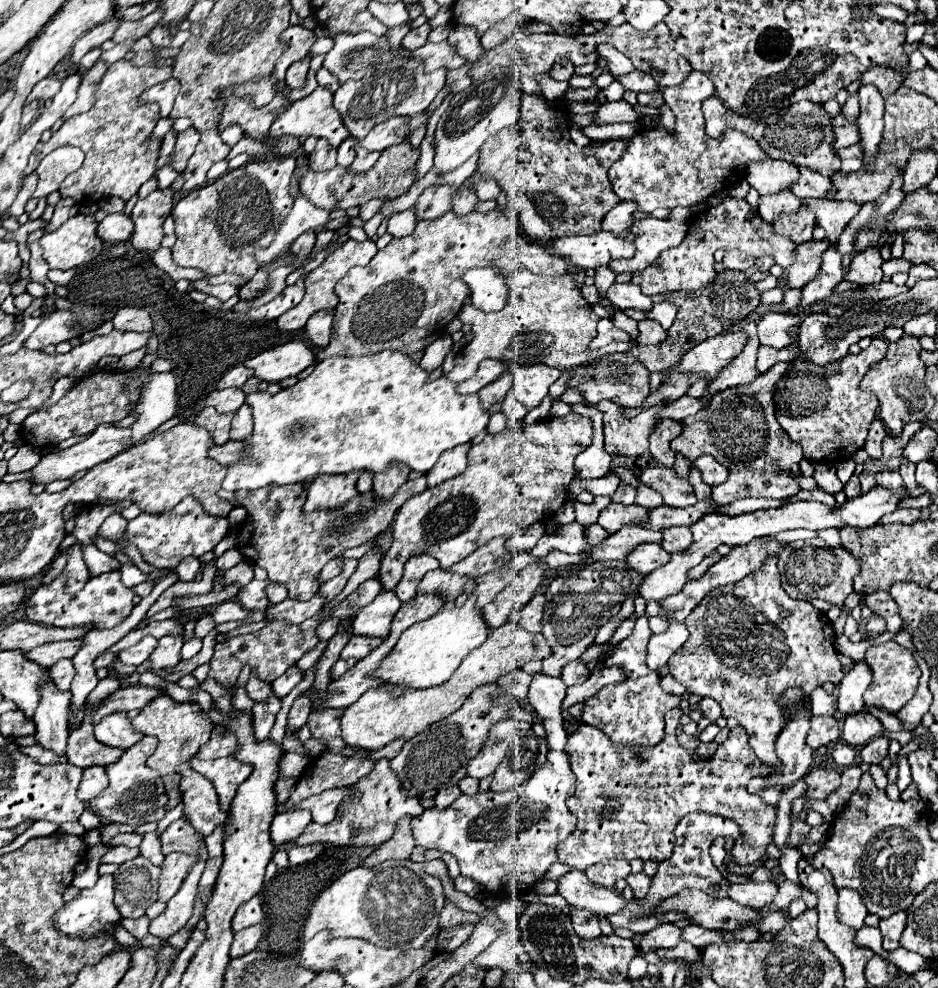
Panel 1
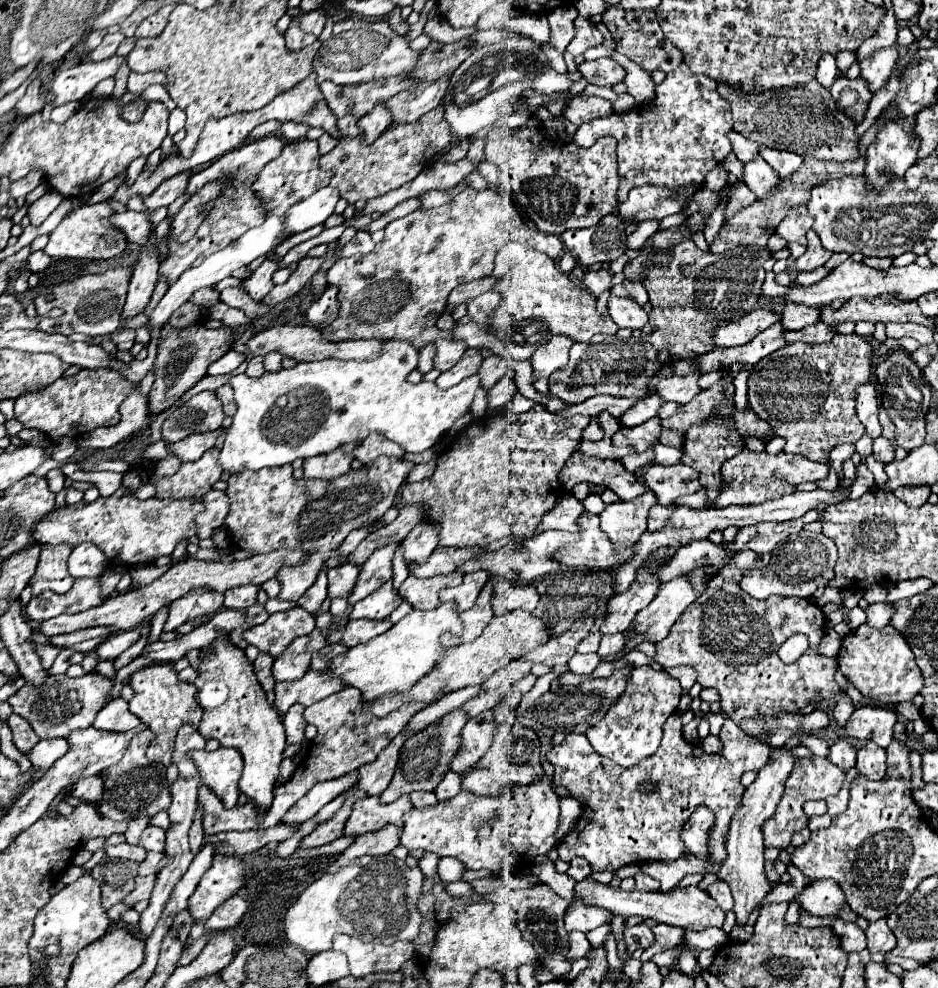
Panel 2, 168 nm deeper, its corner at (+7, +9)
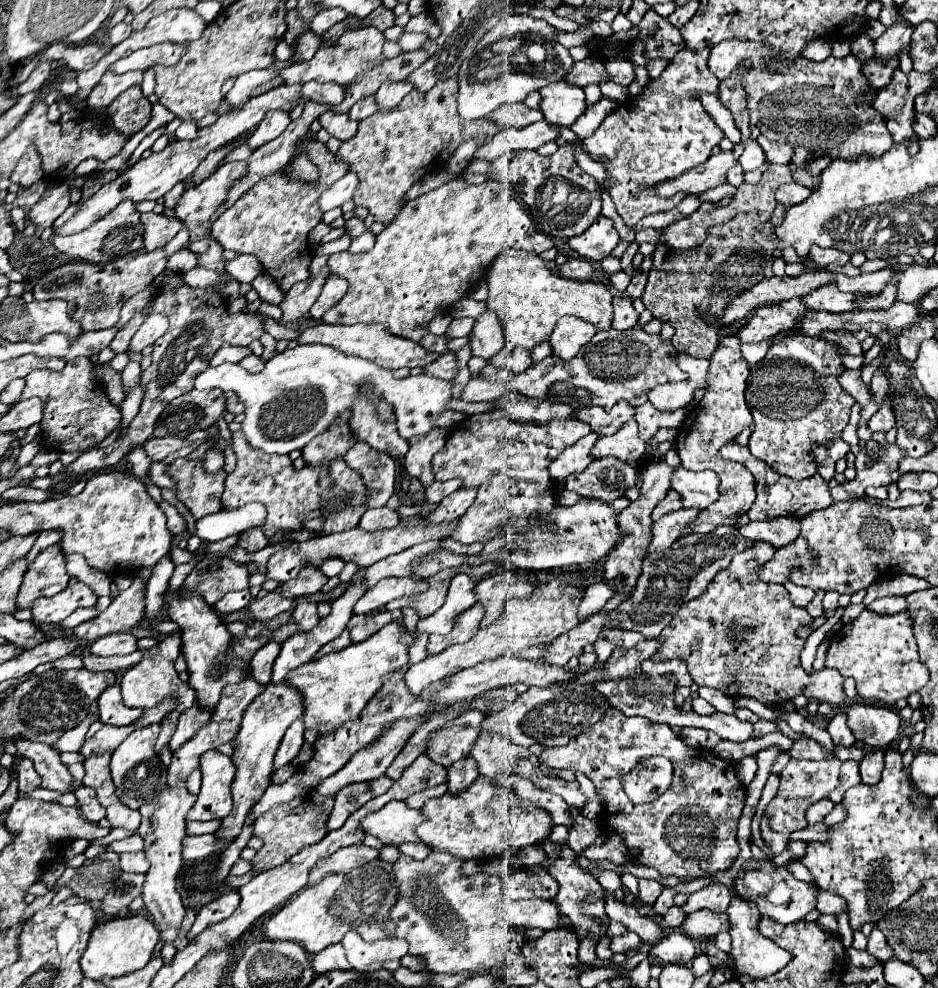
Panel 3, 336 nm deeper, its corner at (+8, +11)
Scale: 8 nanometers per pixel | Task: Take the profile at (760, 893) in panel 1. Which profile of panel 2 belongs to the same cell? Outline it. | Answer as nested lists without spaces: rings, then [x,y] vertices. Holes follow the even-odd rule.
[[[715,882],[715,884],[711,884],[709,888],[707,888],[707,894],[719,904],[719,908],[723,910],[723,912],[729,912],[731,908],[733,908],[733,898],[731,898],[731,890],[729,890],[729,886],[725,886],[725,882]]]

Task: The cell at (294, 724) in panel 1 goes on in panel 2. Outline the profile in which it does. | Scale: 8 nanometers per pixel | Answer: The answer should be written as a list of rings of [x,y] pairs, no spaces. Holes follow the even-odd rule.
[[[293,706],[289,708],[289,712],[283,716],[283,726],[285,726],[285,736],[287,736],[287,744],[301,744],[305,740],[305,718],[303,718],[303,710],[301,706]]]

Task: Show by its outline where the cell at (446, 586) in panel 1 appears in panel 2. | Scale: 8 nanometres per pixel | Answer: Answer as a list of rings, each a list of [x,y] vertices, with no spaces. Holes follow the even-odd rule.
[[[409,576],[401,588],[399,594],[413,606],[419,610],[433,610],[437,608],[441,602],[437,598],[439,590],[445,588],[449,584],[447,576],[433,576],[433,578],[413,578]]]

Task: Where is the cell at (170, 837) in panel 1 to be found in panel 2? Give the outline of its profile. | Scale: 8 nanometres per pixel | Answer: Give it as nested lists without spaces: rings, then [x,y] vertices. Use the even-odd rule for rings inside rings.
[[[147,826],[139,846],[143,846],[147,852],[163,852],[165,850],[165,832],[157,826]]]

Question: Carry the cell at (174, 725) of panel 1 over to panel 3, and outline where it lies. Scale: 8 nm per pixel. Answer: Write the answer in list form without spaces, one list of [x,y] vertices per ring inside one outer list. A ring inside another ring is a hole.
[[[180,632],[168,634],[158,646],[154,646],[154,648],[148,650],[148,654],[140,660],[140,664],[128,668],[126,674],[122,676],[122,682],[120,682],[122,696],[124,696],[124,704],[130,706],[130,708],[148,710],[148,708],[160,704],[160,700],[166,700],[170,696],[176,696],[176,708],[168,716],[164,716],[164,720],[160,722],[162,732],[160,732],[160,736],[156,740],[156,746],[154,746],[154,752],[156,754],[160,754],[160,750],[170,742],[170,738],[172,738],[172,734],[176,730],[176,724],[178,724],[178,716],[182,714],[182,710],[192,708],[196,704],[196,696],[194,696],[192,688],[186,682],[182,682],[178,678],[178,672],[174,670],[174,660],[180,656],[180,644],[182,644]]]

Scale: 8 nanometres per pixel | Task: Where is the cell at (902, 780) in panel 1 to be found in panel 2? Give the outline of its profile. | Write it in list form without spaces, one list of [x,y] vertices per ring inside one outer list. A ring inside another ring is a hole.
[[[861,706],[851,714],[843,734],[857,740],[873,740],[881,748],[887,748],[893,742],[893,726],[897,714],[879,706]]]

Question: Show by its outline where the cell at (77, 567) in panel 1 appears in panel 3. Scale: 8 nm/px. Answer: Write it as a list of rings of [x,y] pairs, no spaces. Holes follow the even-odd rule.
[[[50,546],[36,556],[24,574],[24,582],[18,594],[18,608],[30,608],[32,600],[40,596],[54,596],[68,586],[66,556],[60,546]]]

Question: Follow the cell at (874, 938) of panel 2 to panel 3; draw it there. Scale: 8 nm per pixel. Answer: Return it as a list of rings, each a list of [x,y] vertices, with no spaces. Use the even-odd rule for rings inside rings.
[[[876,926],[872,928],[872,934],[870,934],[870,938],[868,938],[866,950],[868,950],[874,958],[878,958],[878,960],[882,960],[882,962],[886,962],[886,960],[890,960],[890,958],[894,956],[890,944],[886,944],[886,936],[884,936]]]

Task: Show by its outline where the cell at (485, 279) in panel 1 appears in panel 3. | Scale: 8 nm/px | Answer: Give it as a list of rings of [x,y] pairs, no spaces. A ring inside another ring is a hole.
[[[486,308],[476,318],[470,332],[470,340],[472,340],[472,354],[484,360],[490,360],[504,346],[504,332],[500,328],[496,312],[490,312],[490,308]]]

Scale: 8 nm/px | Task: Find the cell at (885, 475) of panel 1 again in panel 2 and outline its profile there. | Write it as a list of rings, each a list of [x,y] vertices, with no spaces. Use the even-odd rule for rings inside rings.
[[[879,436],[879,438],[875,440],[875,444],[873,444],[873,456],[875,456],[877,460],[881,460],[883,464],[889,464],[889,462],[895,458],[893,452],[895,452],[895,448],[891,446],[889,438]]]

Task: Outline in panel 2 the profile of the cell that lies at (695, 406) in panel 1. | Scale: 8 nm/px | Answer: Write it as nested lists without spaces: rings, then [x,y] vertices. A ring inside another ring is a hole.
[[[651,394],[651,396],[645,396],[641,400],[637,400],[627,412],[623,412],[617,420],[621,422],[623,428],[629,428],[629,426],[637,426],[637,424],[643,424],[647,422],[649,418],[657,416],[659,408],[661,408],[661,398],[657,398],[657,394]]]

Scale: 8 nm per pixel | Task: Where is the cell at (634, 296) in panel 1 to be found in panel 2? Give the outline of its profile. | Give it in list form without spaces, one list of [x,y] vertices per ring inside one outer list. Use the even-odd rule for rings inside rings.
[[[601,268],[601,270],[585,270],[581,282],[585,284],[585,288],[587,288],[589,292],[593,292],[595,296],[599,296],[601,292],[605,292],[605,290],[609,288],[611,280],[613,280],[611,272]]]

